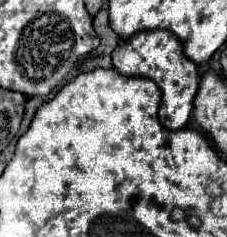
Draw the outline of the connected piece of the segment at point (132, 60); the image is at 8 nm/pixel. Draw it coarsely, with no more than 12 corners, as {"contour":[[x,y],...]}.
{"contour":[[167,30],[139,32],[113,50],[119,74],[151,78],[159,122],[187,126],[197,64]]}

